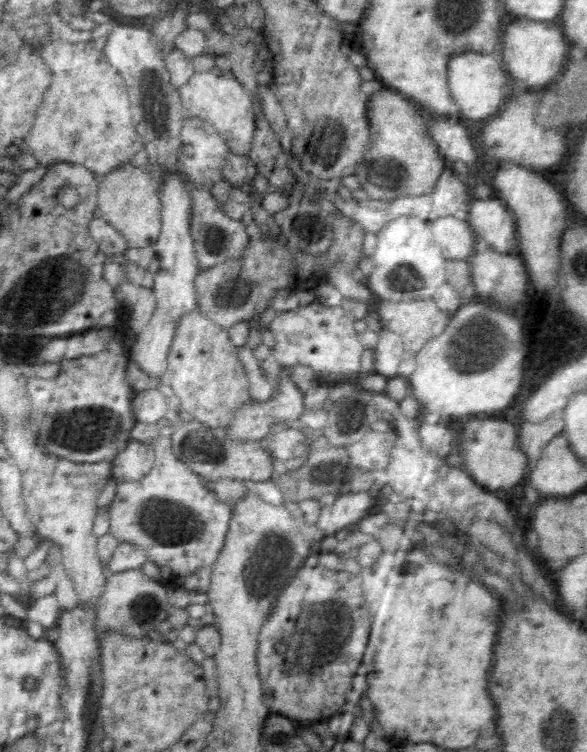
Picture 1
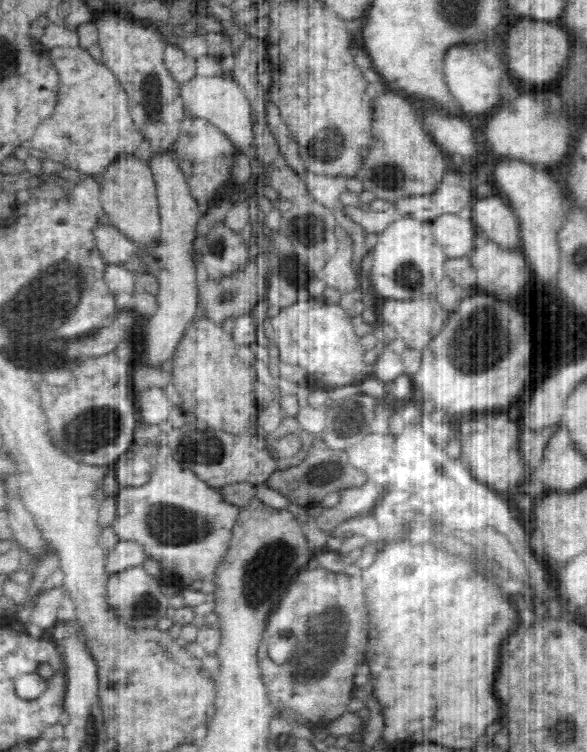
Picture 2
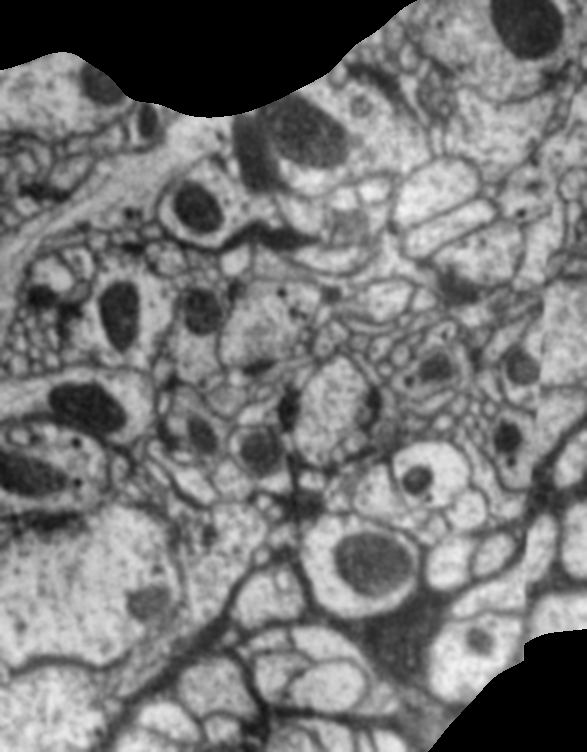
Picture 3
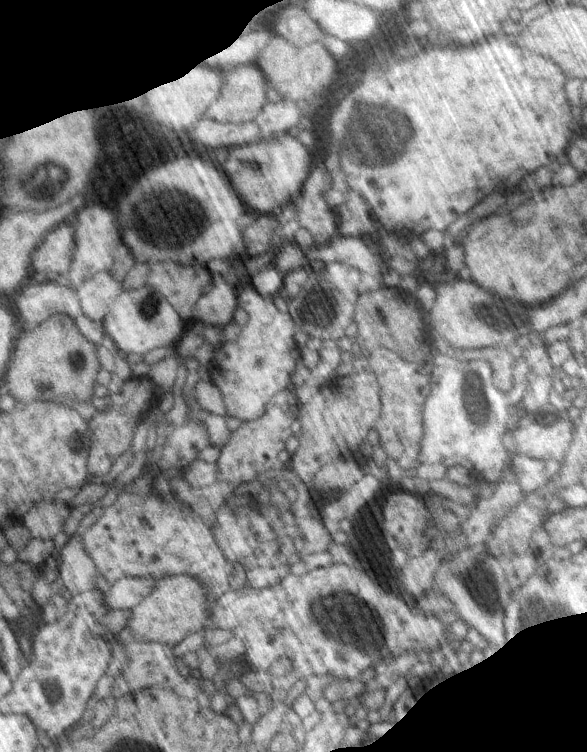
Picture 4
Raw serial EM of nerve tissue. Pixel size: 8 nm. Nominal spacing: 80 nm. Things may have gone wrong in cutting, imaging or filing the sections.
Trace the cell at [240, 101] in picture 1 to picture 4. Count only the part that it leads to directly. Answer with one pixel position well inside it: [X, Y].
[78, 571]

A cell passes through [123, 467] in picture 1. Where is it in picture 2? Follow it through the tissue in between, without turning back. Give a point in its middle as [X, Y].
[135, 468]

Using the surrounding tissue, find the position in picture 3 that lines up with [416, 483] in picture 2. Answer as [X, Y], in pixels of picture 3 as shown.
[216, 532]

